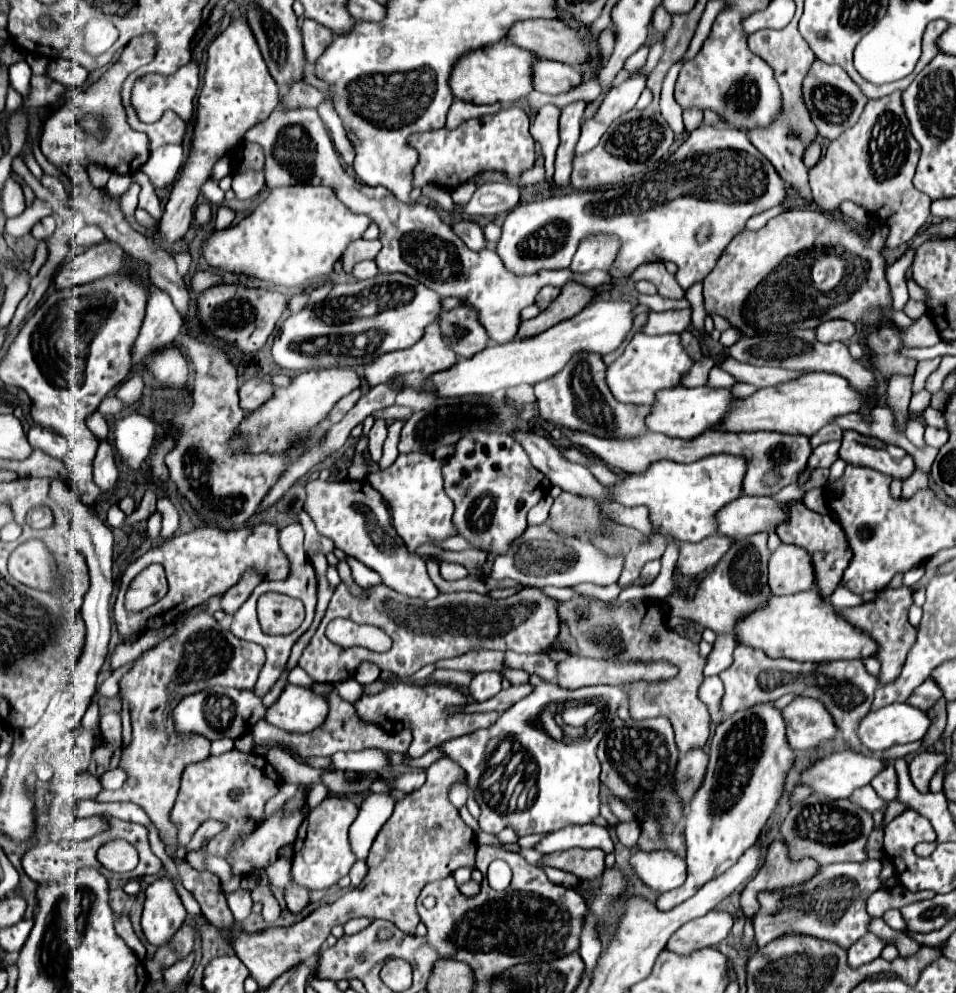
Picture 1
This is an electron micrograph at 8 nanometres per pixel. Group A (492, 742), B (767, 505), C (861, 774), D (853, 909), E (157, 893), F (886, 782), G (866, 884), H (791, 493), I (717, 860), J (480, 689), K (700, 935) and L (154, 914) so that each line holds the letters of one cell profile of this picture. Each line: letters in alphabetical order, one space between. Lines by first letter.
A
B
C
D G
E L
F
H
I
J
K

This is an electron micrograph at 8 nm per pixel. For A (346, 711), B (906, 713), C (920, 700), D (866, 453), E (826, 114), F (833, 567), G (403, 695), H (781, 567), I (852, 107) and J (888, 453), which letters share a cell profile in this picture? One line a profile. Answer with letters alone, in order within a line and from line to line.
A
B
C
D J
E I
F
G
H

